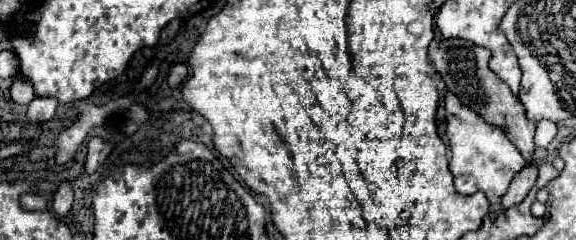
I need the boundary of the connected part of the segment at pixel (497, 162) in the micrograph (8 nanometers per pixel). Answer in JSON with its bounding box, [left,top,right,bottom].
[445,93,527,203]

